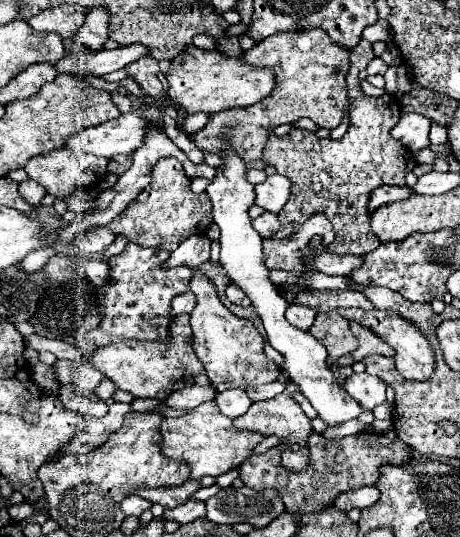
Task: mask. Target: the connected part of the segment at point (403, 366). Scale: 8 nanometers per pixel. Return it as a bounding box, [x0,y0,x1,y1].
[337,308,437,380]

